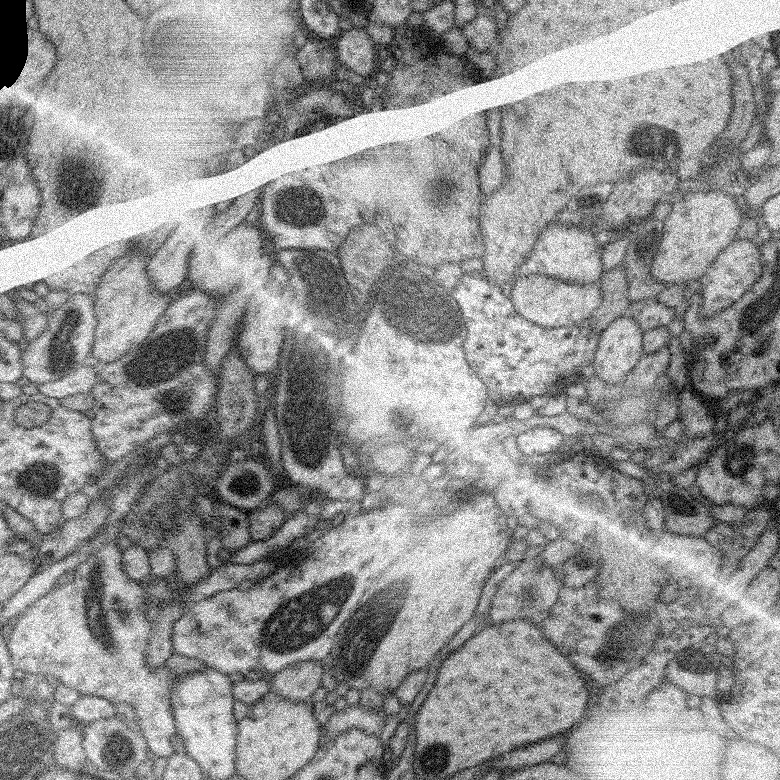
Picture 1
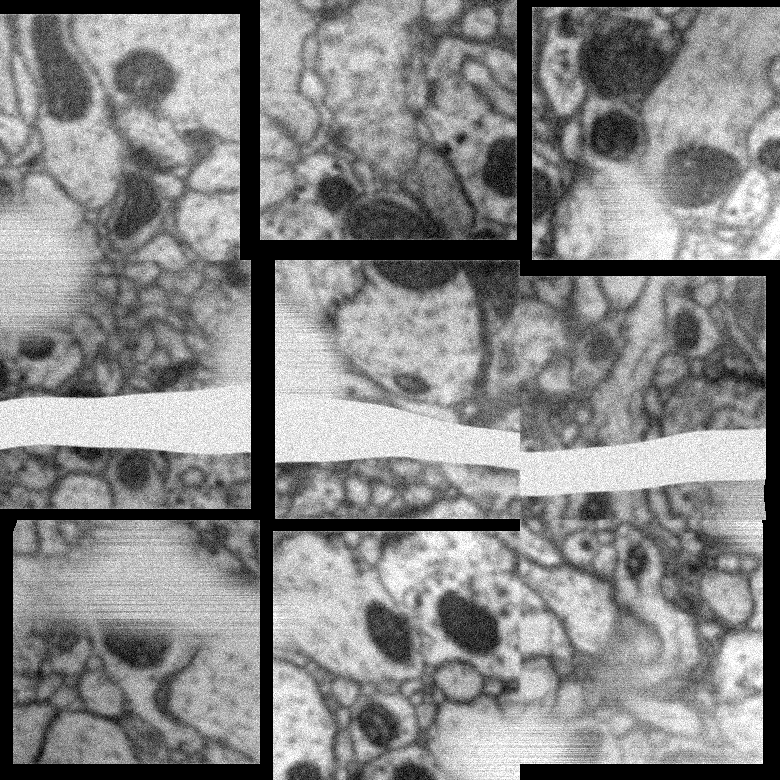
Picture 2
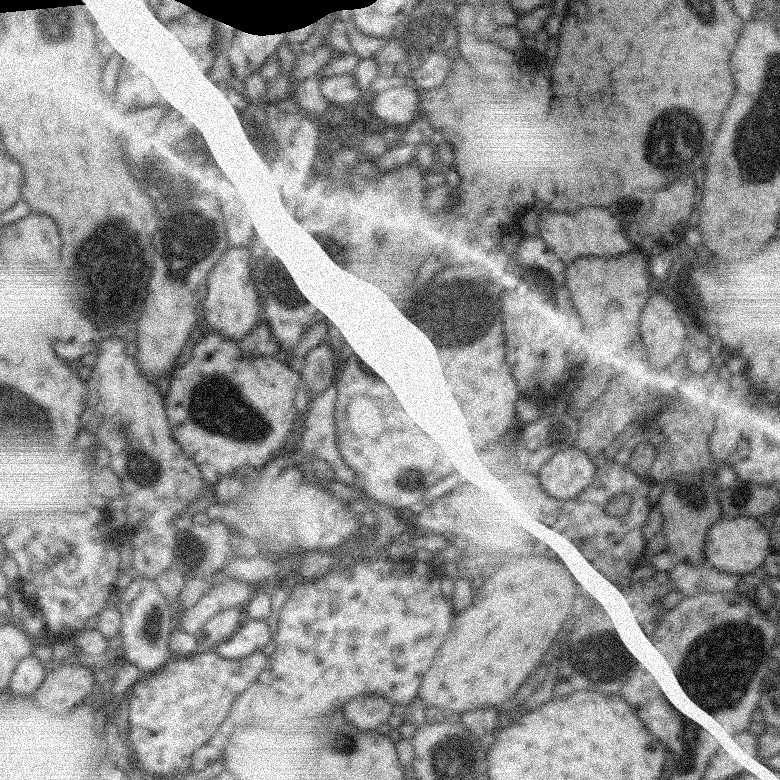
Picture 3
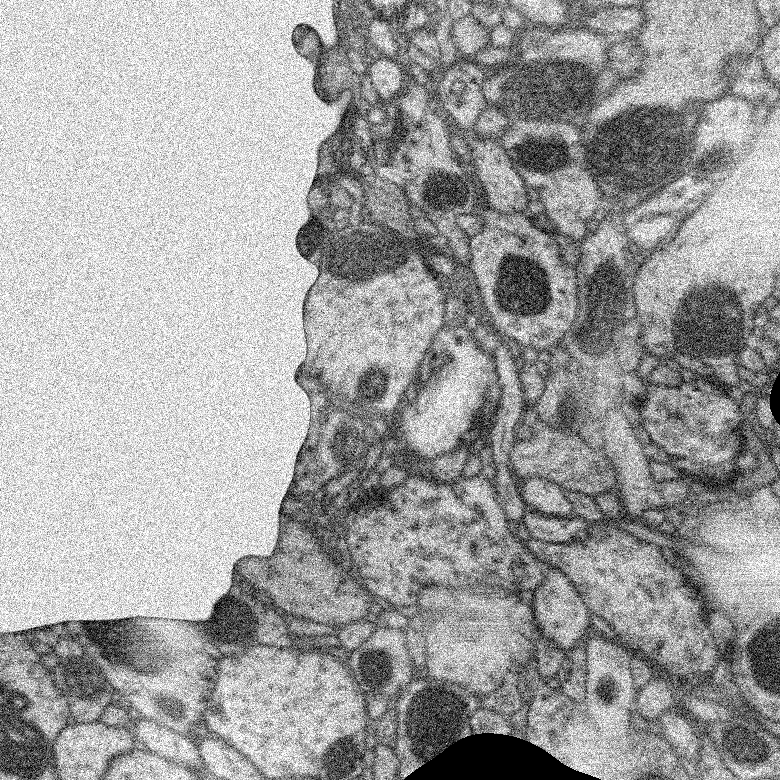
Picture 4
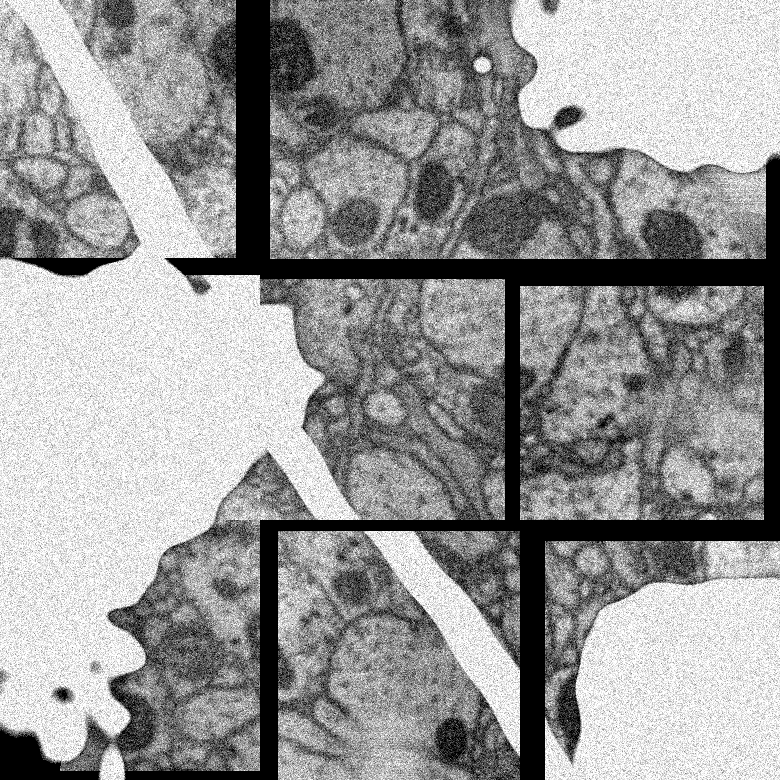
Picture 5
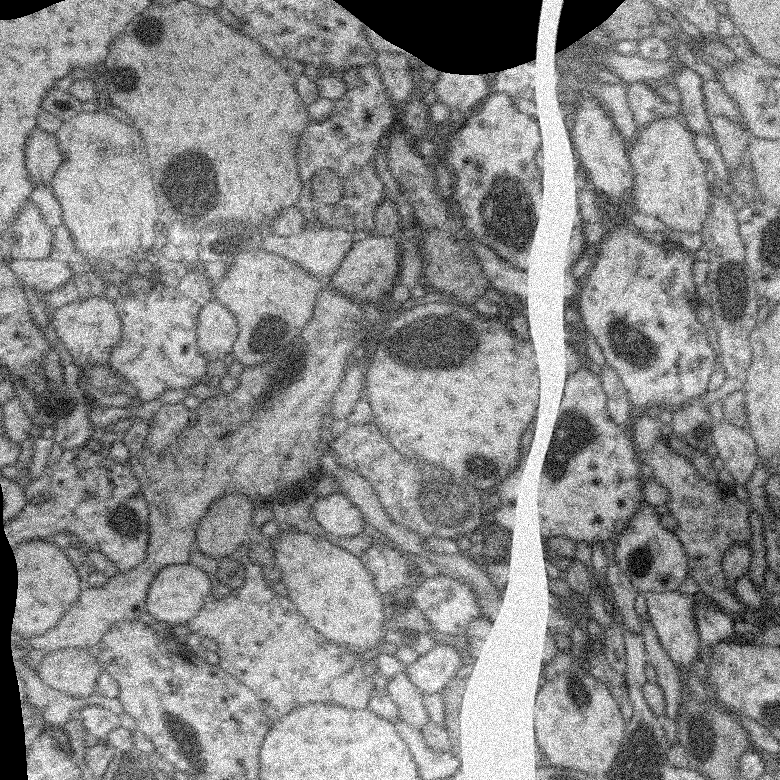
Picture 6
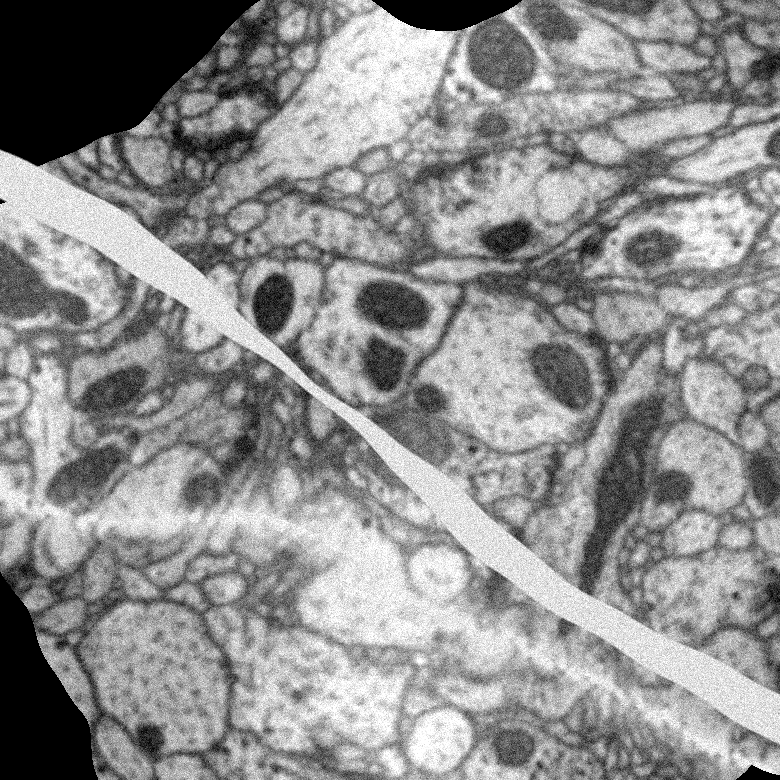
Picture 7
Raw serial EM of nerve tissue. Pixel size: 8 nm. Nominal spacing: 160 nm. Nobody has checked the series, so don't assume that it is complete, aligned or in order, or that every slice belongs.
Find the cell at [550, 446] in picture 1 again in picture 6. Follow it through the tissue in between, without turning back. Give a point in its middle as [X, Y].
[336, 514]

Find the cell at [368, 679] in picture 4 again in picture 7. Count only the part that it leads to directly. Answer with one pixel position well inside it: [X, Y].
[228, 586]

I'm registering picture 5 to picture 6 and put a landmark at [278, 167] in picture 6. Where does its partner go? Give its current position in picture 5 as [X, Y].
[379, 39]

